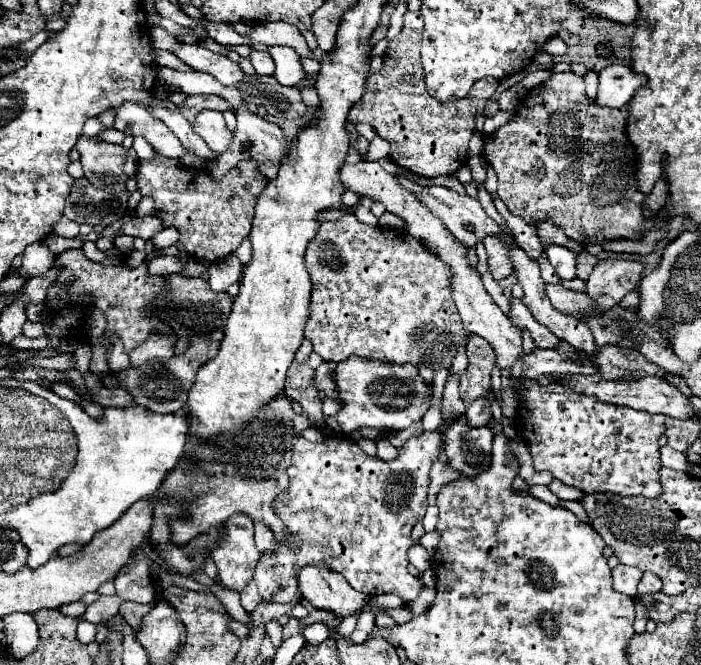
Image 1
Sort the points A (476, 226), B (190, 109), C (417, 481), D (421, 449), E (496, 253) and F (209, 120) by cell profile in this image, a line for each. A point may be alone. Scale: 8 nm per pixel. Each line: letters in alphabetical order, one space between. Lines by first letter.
A
B
C D
E
F

